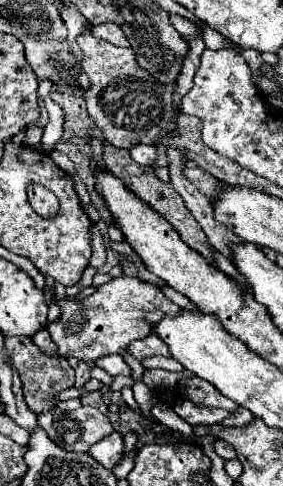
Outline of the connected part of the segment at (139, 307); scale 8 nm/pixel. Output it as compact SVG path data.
M127 275L99 285L97 291L85 299L57 297L53 293L53 303L61 309L61 317L51 321L47 331L57 345L57 355L65 359L75 357L79 361L97 361L111 353L125 355L125 347L135 339L145 339L153 331L153 323L161 321L165 315L177 315L179 311L159 287Z

